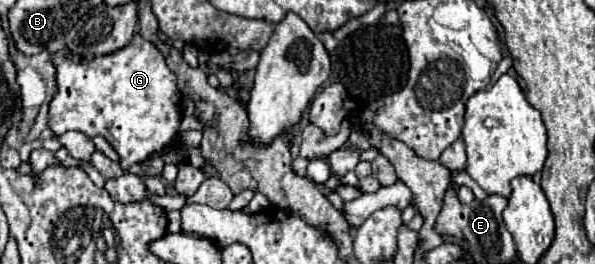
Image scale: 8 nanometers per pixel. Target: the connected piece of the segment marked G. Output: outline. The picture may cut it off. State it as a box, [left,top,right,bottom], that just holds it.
[48,35,182,169]

